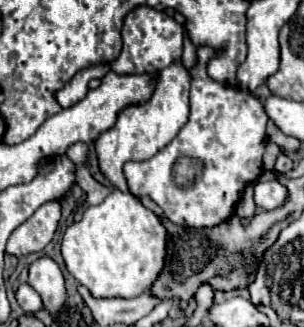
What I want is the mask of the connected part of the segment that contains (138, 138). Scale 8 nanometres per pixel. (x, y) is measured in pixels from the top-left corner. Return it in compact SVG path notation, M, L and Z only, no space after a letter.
M170 63L166 69L156 73L156 85L150 99L142 105L128 105L118 113L118 119L112 129L104 131L96 141L96 153L100 171L110 179L110 183L120 189L122 193L128 193L128 183L124 181L122 165L126 161L144 161L154 157L158 149L166 147L186 125L190 115L188 105L188 91L190 91L190 75L182 63Z

